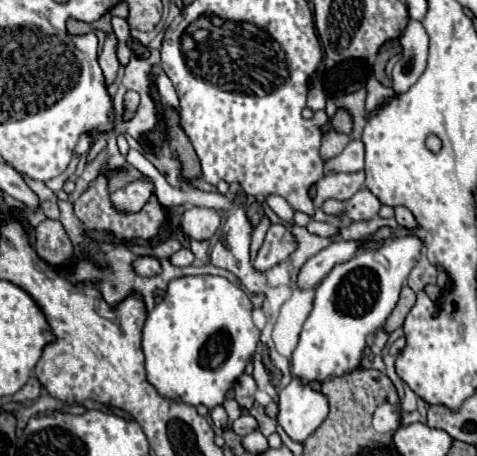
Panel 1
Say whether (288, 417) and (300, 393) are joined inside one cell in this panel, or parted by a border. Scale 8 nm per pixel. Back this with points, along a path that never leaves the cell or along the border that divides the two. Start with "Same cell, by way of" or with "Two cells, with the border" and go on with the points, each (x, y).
Same cell, by way of (297, 407)

